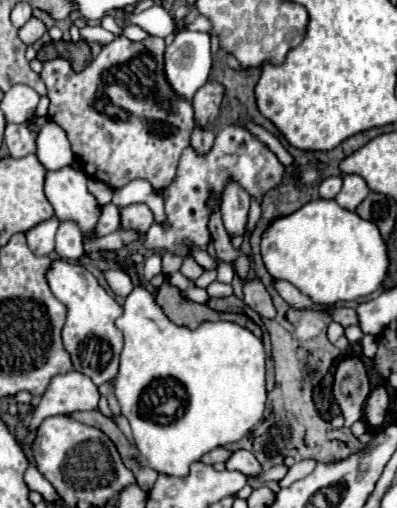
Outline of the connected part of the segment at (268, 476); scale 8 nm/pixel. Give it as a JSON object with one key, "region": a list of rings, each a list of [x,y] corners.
{"region":[[[273,466],[271,470],[267,470],[265,474],[257,474],[255,476],[255,480],[259,480],[259,482],[269,482],[269,480],[281,480],[283,476],[285,476],[285,472],[287,472],[287,468],[285,466]]]}

